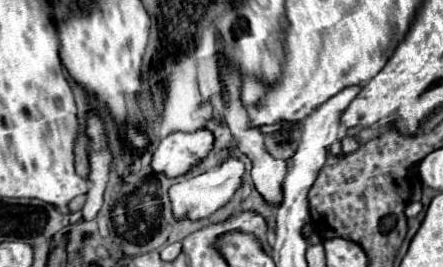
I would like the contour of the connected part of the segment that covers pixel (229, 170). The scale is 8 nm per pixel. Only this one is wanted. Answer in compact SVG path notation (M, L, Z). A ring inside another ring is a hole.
M230 157L228 161L224 161L220 167L216 167L214 171L210 173L202 173L198 177L192 177L192 179L186 179L182 183L176 183L172 185L170 189L170 197L172 197L172 211L178 215L178 217L190 217L190 219L202 219L202 217L208 217L212 215L214 211L218 211L220 207L224 207L228 203L228 199L234 195L234 191L240 187L240 181L242 181L242 175L244 175L244 165Z

